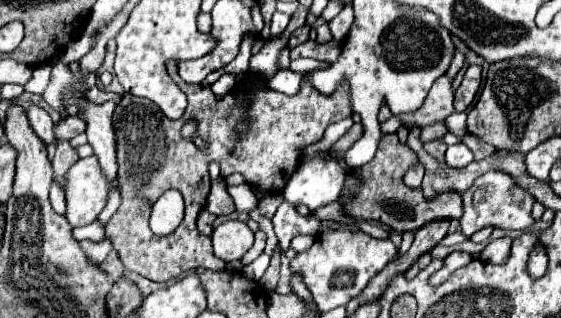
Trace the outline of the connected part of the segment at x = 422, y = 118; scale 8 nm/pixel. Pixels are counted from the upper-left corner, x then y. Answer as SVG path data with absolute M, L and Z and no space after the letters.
M443 75L431 87L421 109L417 109L413 113L401 113L401 115L397 115L397 119L403 121L405 127L407 125L425 127L425 125L433 125L437 121L443 121L447 115L453 113L453 87L451 87L451 83L453 81L447 75Z

